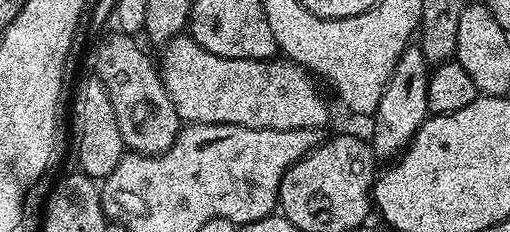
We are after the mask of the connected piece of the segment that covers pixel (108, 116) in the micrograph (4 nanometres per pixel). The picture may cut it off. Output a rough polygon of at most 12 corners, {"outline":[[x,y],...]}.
{"outline":[[96,77],[71,91],[80,174],[103,181],[127,148]]}

